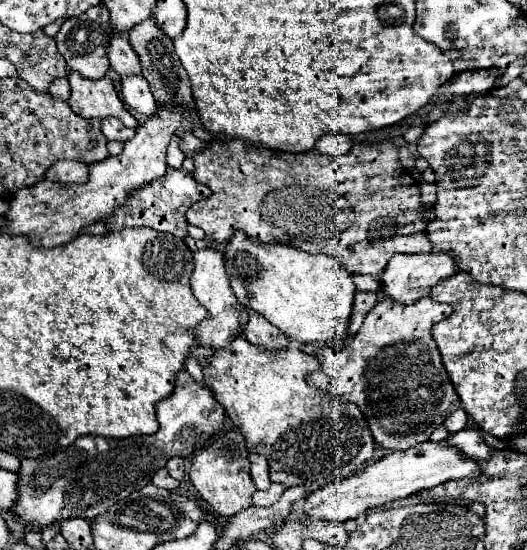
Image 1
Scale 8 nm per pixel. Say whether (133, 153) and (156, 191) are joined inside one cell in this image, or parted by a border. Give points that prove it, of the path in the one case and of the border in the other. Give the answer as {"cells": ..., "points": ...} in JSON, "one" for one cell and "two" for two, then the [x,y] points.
{"cells":"two","points":[[104,222],[105,219],[111,218],[120,206],[124,206],[134,192],[155,181],[156,178],[164,177],[169,167]]}

